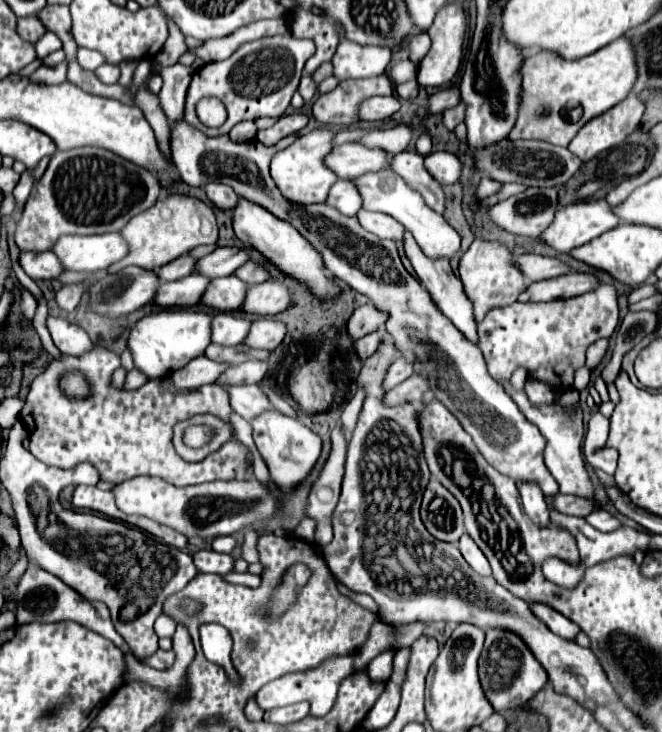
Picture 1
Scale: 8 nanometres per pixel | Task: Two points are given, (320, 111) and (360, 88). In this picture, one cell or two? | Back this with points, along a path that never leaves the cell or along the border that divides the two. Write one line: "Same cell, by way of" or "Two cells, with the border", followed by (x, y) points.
Same cell, by way of (321, 112), (340, 107)

